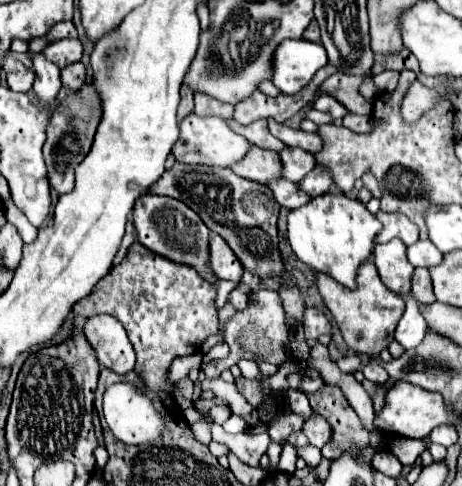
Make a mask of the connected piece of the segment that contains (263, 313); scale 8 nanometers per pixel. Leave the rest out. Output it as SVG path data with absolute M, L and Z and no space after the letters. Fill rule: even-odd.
M262 289L260 293L254 293L248 299L248 307L244 311L238 311L234 319L226 325L226 343L230 352L226 359L214 359L210 363L202 365L202 371L206 373L206 379L220 377L218 371L222 373L224 369L230 369L228 365L236 365L240 359L254 359L254 361L266 361L272 365L282 365L284 361L290 359L290 335L286 327L286 317L282 309L280 295L270 289ZM228 363L228 365L224 365Z

